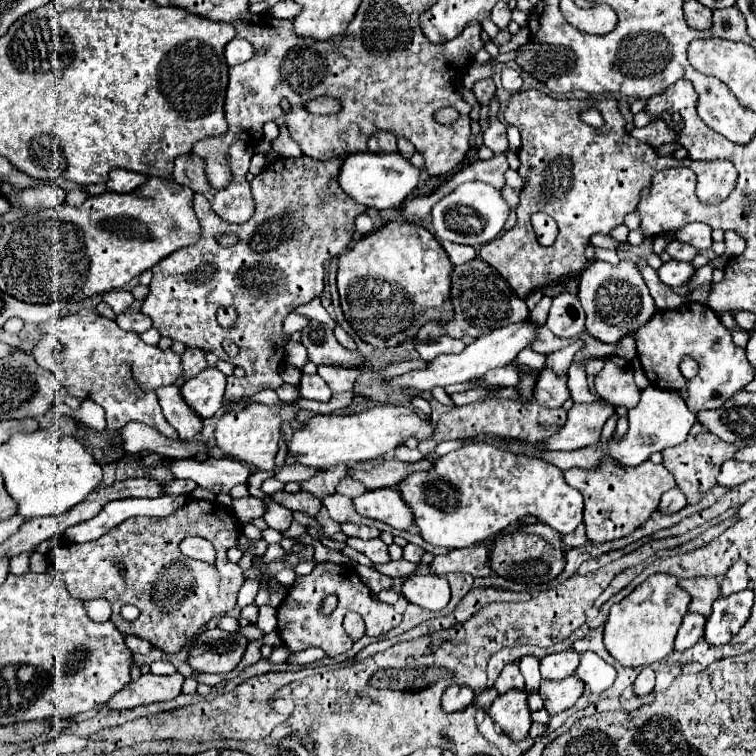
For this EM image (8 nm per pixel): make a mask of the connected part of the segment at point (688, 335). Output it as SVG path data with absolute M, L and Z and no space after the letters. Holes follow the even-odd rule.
M685 303L677 309L671 311L657 311L649 323L645 323L637 333L635 333L635 343L637 343L637 355L639 361L645 369L645 375L649 377L651 385L661 387L661 389L673 389L681 391L685 389L689 393L689 409L693 413L699 413L703 409L719 409L731 395L735 395L739 389L743 389L747 383L753 381L755 367L747 361L745 349L737 347L731 339L729 329L721 323L721 319L703 303ZM689 355L699 363L699 375L693 379L685 379L679 371L679 365L683 357Z

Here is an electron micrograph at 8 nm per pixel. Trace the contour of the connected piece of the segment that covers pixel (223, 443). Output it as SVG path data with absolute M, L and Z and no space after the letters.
M249 403L241 411L225 413L217 421L215 437L217 447L231 455L233 459L239 459L247 465L253 465L257 469L273 469L273 459L279 451L279 431L283 423L289 423L291 419L297 419L297 413L301 409L297 405L279 403L279 405L265 405L265 403Z

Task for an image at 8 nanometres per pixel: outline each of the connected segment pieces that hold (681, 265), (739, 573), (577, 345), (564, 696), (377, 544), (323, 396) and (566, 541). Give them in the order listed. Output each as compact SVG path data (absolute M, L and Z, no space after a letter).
M669 261L659 269L659 279L669 285L669 287L681 287L685 285L695 273L693 263L685 263L685 261Z
M737 561L729 567L723 583L721 583L721 595L731 595L737 591L747 589L749 585L749 575L747 575L747 563Z
M577 339L573 343L569 343L567 347L549 353L547 359L545 359L545 369L551 369L557 377L567 375L571 363L573 363L573 357L575 357L577 351L581 351L581 347L585 347L585 343L581 339Z
M577 675L559 679L559 681L543 679L541 687L539 687L539 695L541 695L549 715L561 713L561 711L569 709L571 705L575 705L575 701L583 695L583 691L585 691L585 687Z
M349 537L347 545L357 549L357 551L361 551L361 553L365 553L373 563L389 563L391 561L387 545L381 539L363 541L363 539L357 539L357 537Z
M303 375L299 383L301 395L305 399L315 399L315 401L329 401L331 399L331 389L319 375Z
M579 525L573 533L569 533L569 535L565 535L563 537L563 545L565 545L565 549L569 547L583 547L583 545L587 545L587 535L585 535L585 525Z

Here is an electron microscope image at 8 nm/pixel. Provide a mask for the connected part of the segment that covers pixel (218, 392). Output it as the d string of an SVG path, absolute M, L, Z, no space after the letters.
M207 367L197 377L191 377L183 387L183 399L195 409L203 419L213 417L223 407L227 375L223 375L215 367Z

